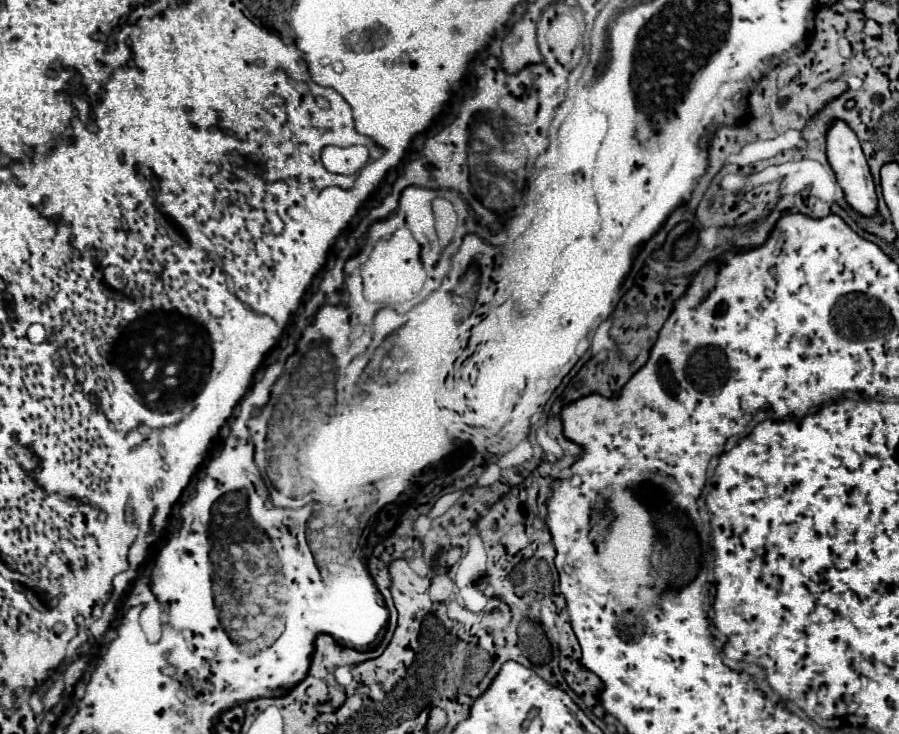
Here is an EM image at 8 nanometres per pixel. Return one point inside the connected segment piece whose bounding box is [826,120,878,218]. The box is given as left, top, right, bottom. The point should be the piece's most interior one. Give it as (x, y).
(845, 155)

